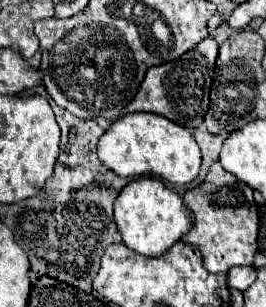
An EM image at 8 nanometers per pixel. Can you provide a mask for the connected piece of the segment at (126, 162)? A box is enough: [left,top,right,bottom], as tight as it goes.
[99,112,201,184]

